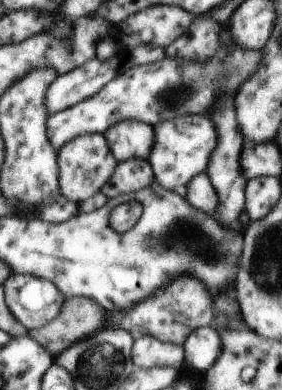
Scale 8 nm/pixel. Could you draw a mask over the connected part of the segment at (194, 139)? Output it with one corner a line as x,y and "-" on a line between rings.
188,114
154,124
154,143
146,159
153,171
153,181
167,190
182,191
201,172
208,170
212,151
216,149
217,132
208,115

